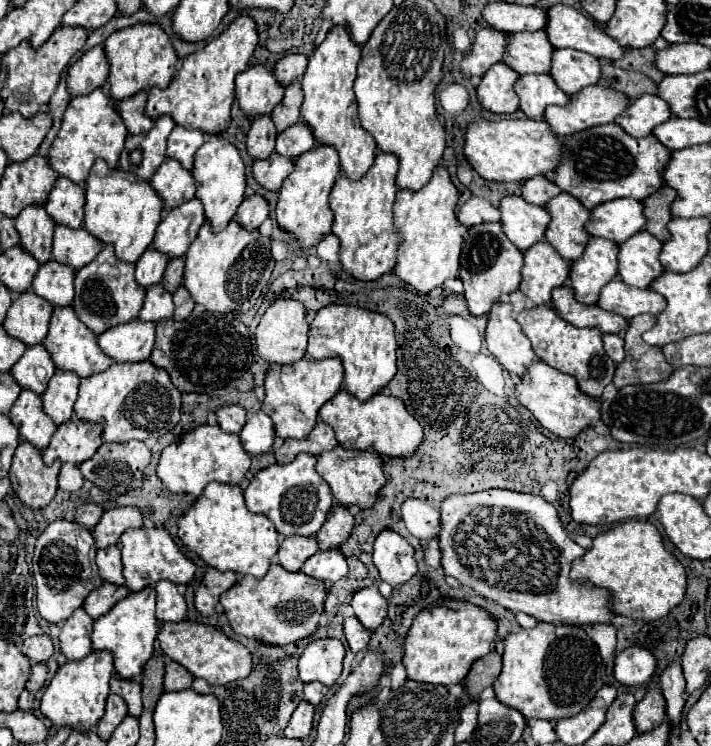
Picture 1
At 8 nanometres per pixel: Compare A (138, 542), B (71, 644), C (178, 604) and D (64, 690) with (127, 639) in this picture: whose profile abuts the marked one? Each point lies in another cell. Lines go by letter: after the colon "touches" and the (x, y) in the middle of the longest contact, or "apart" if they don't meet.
A: touches (140, 589)
B: touches (90, 636)
C: touches (155, 603)
D: touches (111, 655)

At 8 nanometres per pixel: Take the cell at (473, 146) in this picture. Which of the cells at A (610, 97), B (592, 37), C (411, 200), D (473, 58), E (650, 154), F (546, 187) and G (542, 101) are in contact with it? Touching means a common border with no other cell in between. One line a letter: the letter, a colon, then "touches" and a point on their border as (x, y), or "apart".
A: touches (550, 128)
B: apart
C: apart
D: apart
E: touches (559, 156)
F: touches (533, 176)
G: touches (535, 119)

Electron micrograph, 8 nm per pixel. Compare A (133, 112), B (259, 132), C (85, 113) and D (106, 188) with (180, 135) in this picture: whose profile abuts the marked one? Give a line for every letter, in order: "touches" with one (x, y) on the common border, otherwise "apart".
A: apart
B: apart
C: apart
D: apart

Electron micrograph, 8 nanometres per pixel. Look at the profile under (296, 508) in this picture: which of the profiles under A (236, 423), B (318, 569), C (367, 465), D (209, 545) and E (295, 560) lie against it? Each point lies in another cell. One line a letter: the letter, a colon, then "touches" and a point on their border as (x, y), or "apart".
A: apart
B: apart
C: touches (324, 480)
D: touches (259, 513)
E: touches (297, 535)

